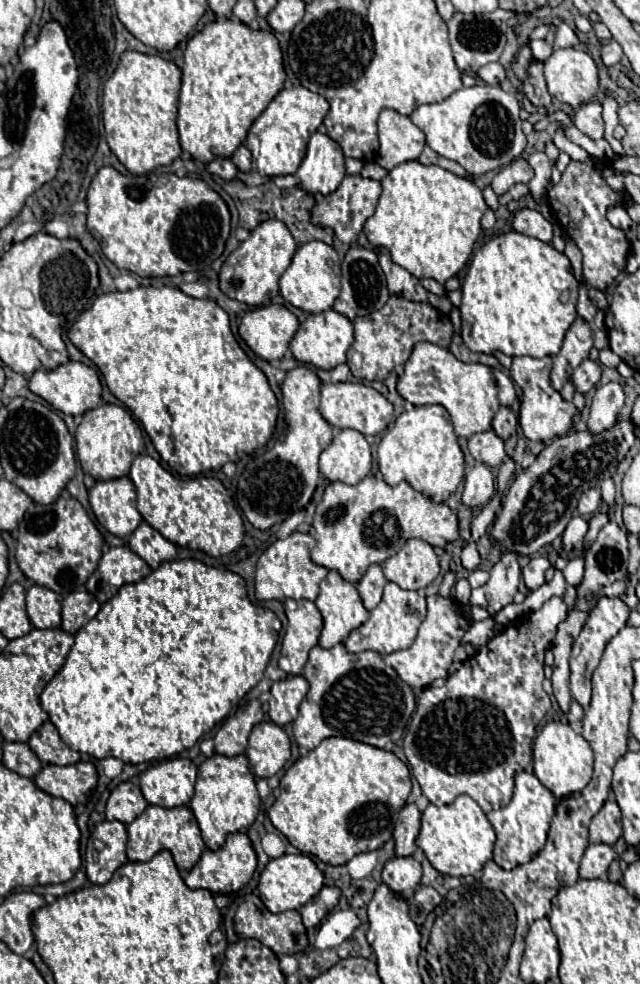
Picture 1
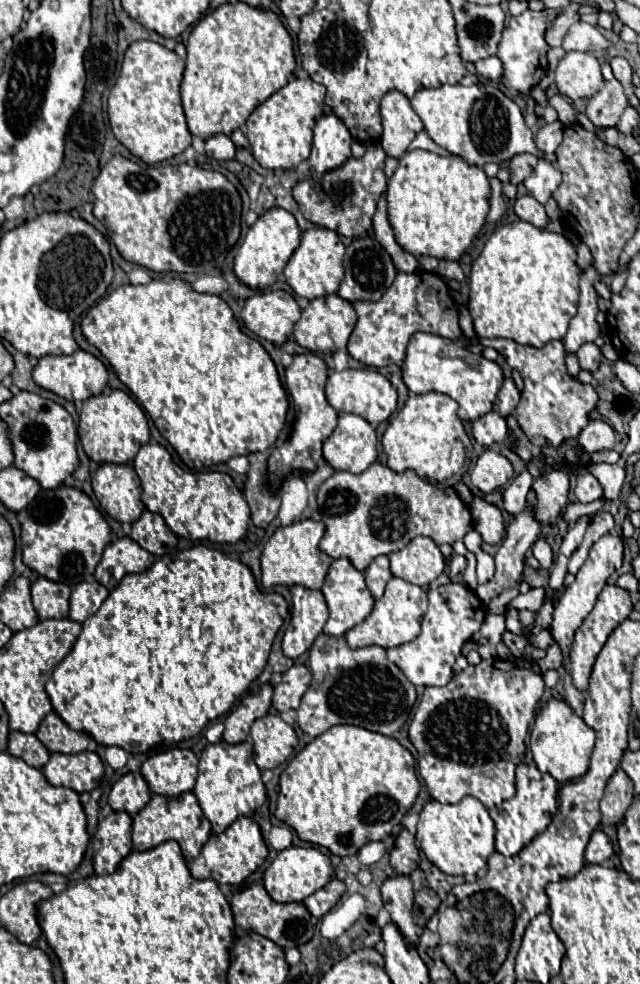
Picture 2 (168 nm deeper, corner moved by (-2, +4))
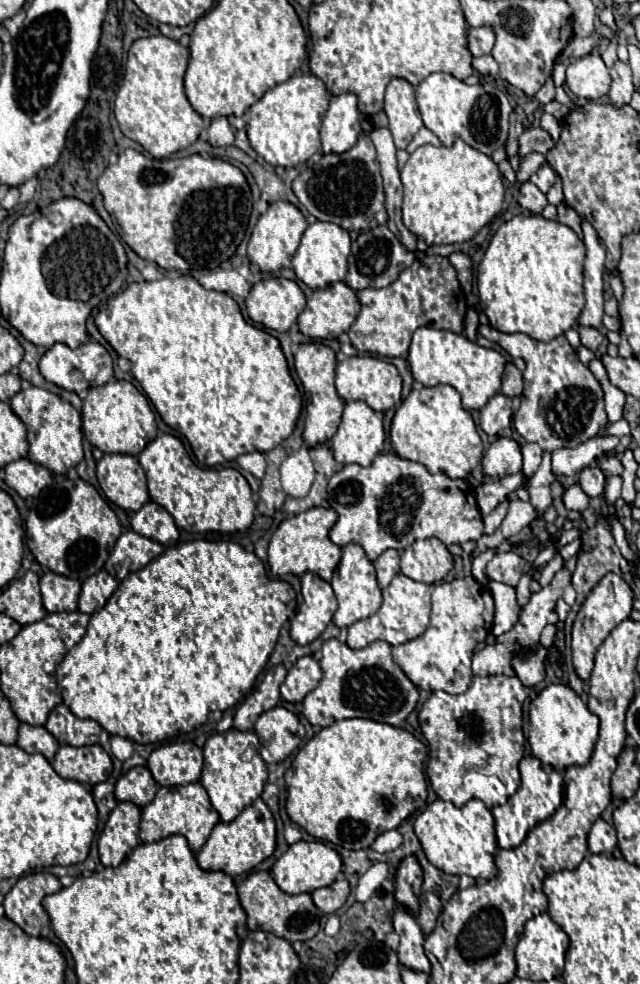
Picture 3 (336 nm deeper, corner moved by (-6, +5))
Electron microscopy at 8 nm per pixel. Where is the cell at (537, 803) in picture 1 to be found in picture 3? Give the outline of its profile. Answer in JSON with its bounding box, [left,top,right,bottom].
[492,756,563,850]

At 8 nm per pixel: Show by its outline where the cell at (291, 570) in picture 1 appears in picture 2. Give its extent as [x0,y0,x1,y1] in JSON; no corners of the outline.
[261,519,331,589]

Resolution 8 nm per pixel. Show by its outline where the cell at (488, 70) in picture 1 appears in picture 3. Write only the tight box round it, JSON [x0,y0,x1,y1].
[473,56,499,76]

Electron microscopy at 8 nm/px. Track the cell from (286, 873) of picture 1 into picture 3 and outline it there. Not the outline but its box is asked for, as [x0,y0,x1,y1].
[271,842,341,894]

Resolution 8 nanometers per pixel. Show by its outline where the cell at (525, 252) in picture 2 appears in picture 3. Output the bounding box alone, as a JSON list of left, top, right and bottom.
[477,214,585,342]

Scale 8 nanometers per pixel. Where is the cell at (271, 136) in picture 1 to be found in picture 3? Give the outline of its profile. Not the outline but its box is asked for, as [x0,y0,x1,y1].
[247,74,329,166]

